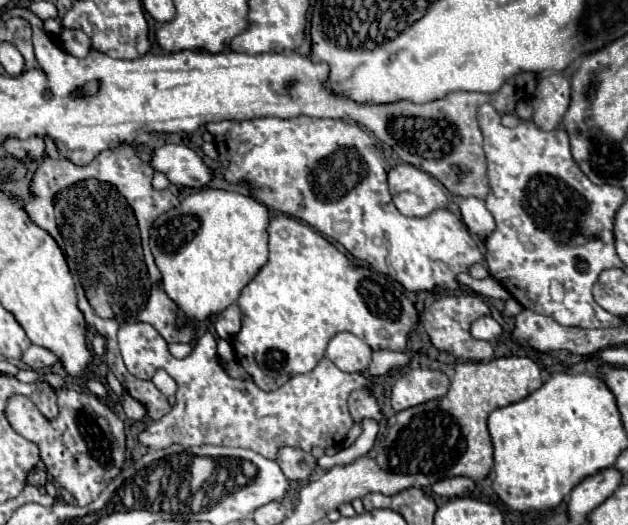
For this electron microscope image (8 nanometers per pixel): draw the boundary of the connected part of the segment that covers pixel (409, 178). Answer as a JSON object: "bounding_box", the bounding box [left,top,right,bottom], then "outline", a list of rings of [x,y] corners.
{"bounding_box":[388,164,448,218],"outline":[[[412,164],[394,166],[388,172],[388,186],[396,208],[404,216],[422,218],[448,204],[444,186]]]}

